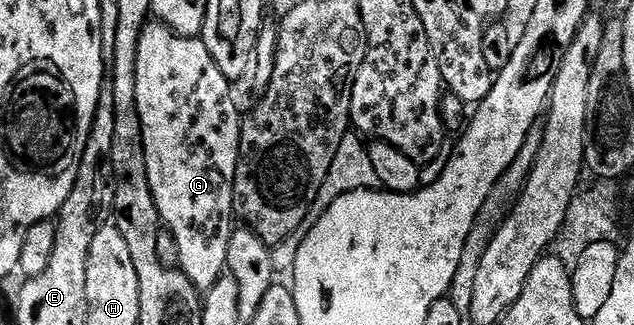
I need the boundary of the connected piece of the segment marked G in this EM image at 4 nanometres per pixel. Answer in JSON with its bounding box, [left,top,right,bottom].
[137,21,241,288]

